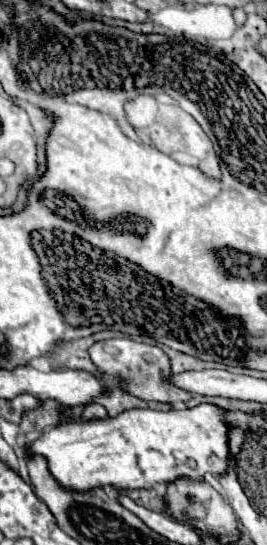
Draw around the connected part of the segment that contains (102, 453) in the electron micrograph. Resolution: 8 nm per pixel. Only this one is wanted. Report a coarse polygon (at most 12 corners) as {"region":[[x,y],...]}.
{"region":[[126,410],[28,446],[86,492],[222,476],[228,412]]}

